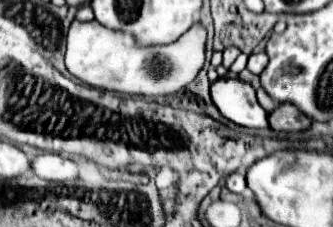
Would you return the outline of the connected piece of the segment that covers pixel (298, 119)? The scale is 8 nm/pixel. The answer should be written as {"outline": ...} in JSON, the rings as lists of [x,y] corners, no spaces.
{"outline":[[[280,103],[272,113],[268,113],[268,125],[274,131],[304,131],[310,127],[310,119],[290,103]]]}

